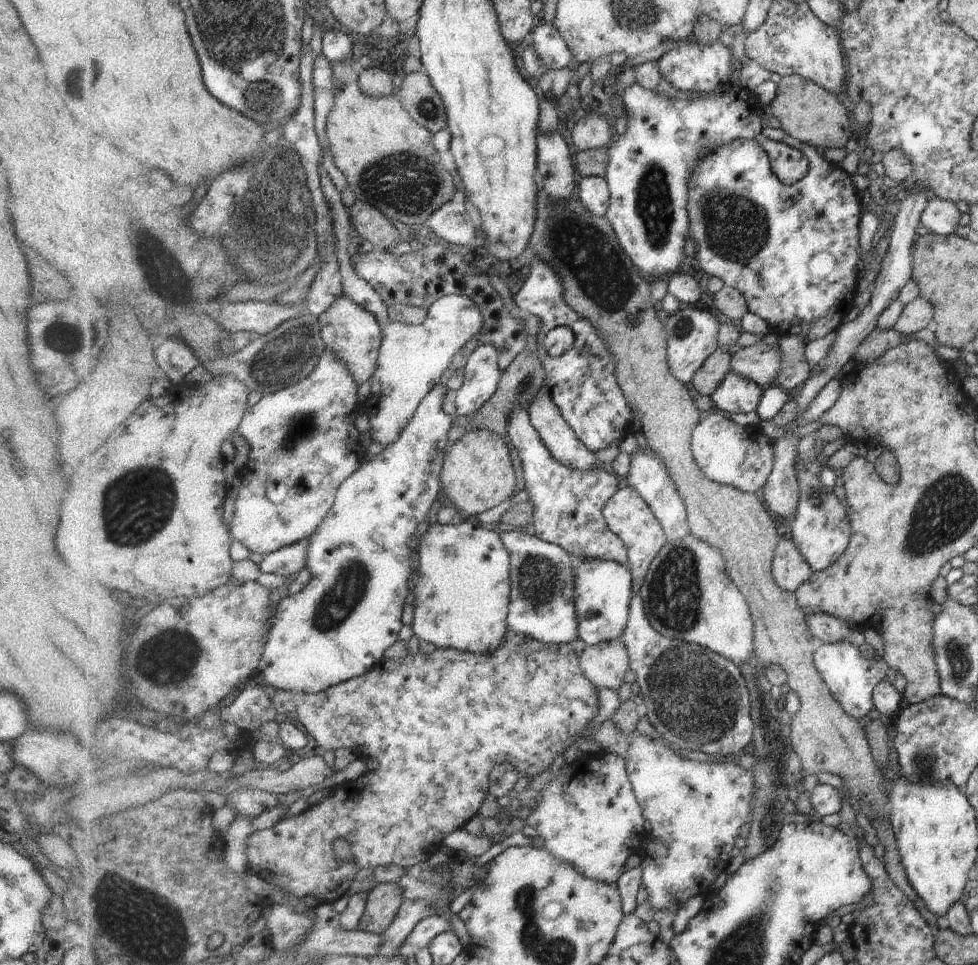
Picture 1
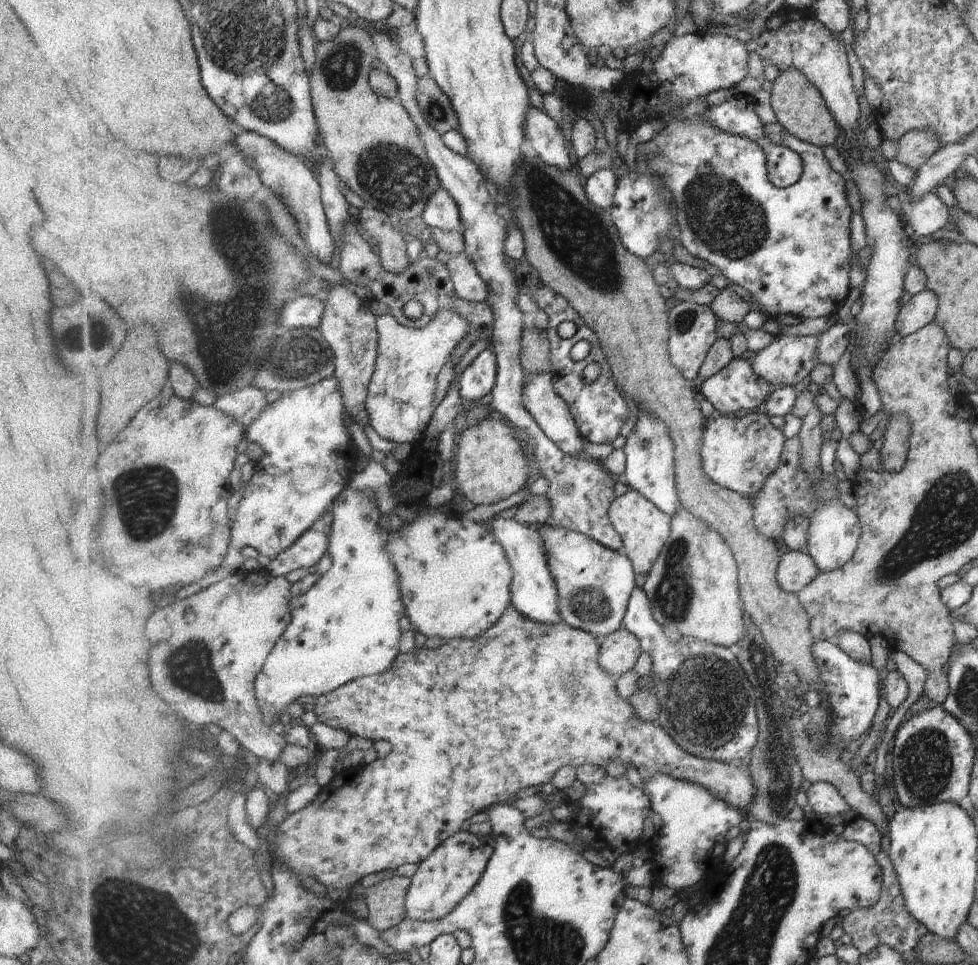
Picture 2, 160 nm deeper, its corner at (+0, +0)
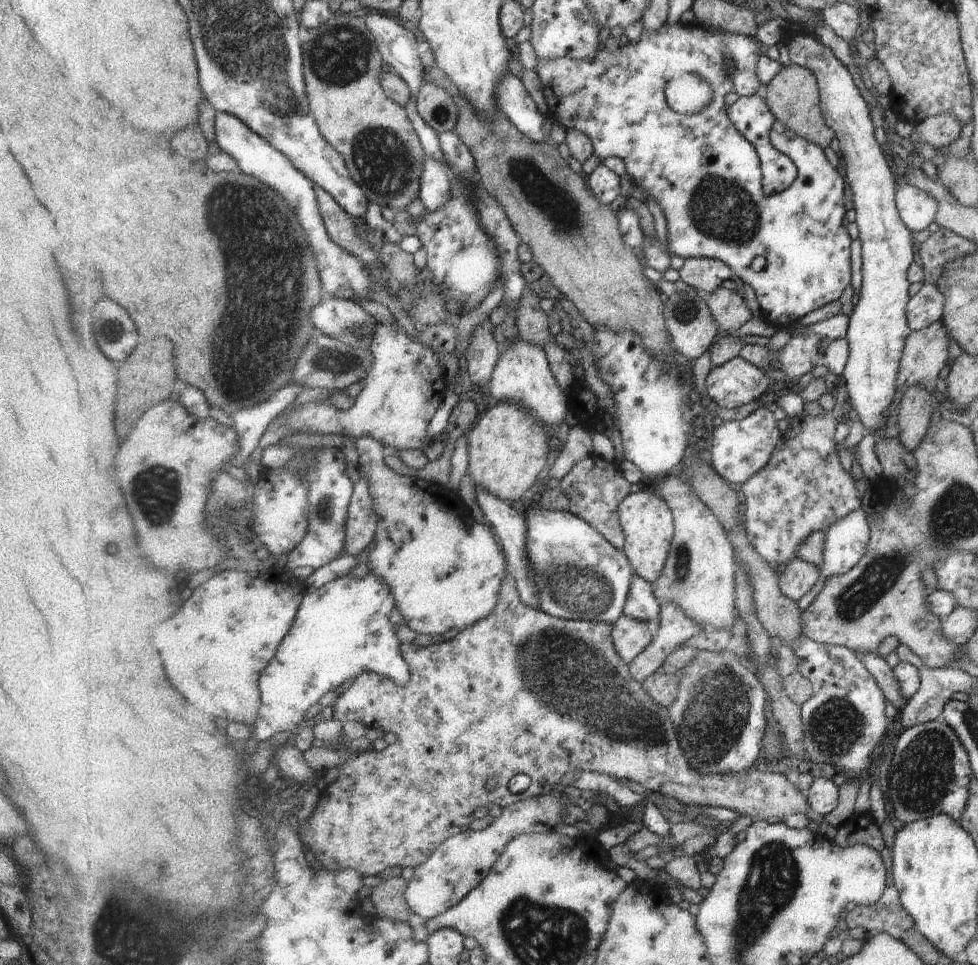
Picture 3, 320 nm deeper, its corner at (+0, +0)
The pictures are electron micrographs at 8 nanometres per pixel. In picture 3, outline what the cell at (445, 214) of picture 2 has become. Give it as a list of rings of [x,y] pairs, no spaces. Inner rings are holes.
[[[429,154],[425,156],[425,172],[421,176],[420,200],[429,212],[439,212],[447,202],[453,200],[452,181],[449,179],[447,166]]]

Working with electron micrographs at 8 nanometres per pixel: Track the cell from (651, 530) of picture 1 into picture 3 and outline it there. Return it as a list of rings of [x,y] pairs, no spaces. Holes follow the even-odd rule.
[[[650,486],[629,494],[620,505],[620,522],[624,529],[626,542],[624,554],[632,562],[635,574],[649,583],[657,583],[661,579],[668,560],[669,548],[672,548],[673,536],[676,535],[674,515],[667,502]]]

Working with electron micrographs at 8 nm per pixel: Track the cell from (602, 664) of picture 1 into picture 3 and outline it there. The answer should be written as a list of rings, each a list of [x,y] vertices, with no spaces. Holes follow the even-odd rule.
[[[623,615],[613,628],[613,644],[625,664],[631,665],[651,644],[654,627],[645,621]]]

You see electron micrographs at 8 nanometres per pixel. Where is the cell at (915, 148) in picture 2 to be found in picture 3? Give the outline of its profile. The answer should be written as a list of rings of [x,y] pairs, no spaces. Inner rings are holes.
[[[939,114],[913,125],[912,132],[917,133],[914,141],[917,140],[919,144],[922,142],[939,150],[957,140],[961,129],[953,116]]]

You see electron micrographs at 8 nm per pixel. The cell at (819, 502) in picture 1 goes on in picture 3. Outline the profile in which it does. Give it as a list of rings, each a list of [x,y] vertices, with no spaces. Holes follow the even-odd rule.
[[[865,508],[849,512],[848,516],[825,532],[825,551],[823,556],[823,572],[826,580],[830,577],[847,574],[865,557],[869,542],[872,539],[872,528]]]

